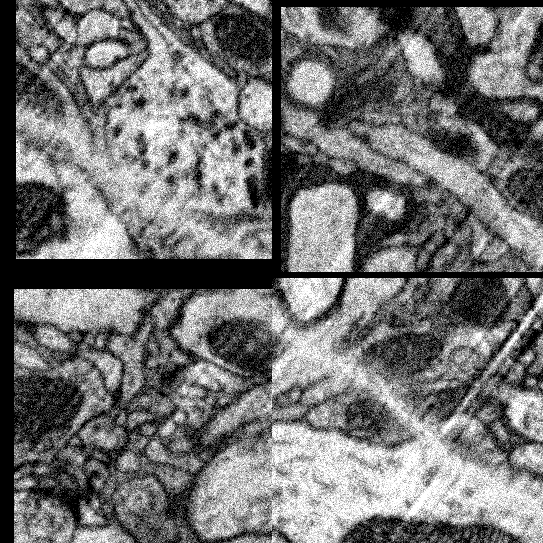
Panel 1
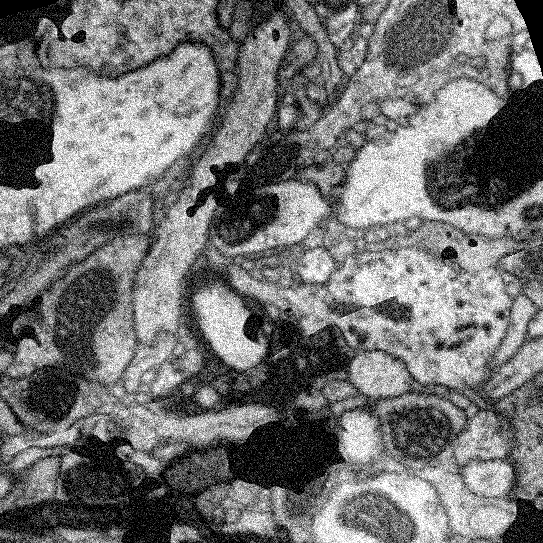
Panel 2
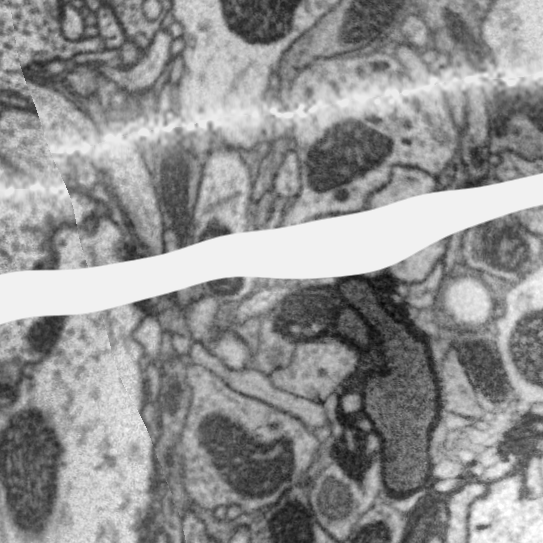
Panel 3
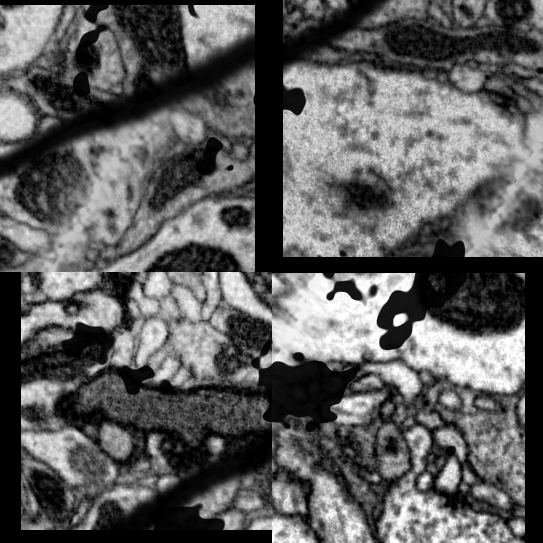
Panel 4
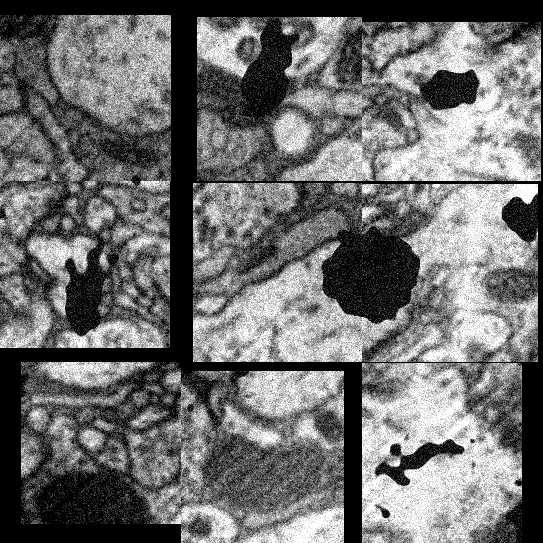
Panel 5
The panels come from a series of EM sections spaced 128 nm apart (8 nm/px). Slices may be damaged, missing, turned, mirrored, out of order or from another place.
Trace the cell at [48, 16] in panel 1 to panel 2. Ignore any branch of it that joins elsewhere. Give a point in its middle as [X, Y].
[533, 356]

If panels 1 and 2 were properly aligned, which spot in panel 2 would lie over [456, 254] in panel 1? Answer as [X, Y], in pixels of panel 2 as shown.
[113, 395]

